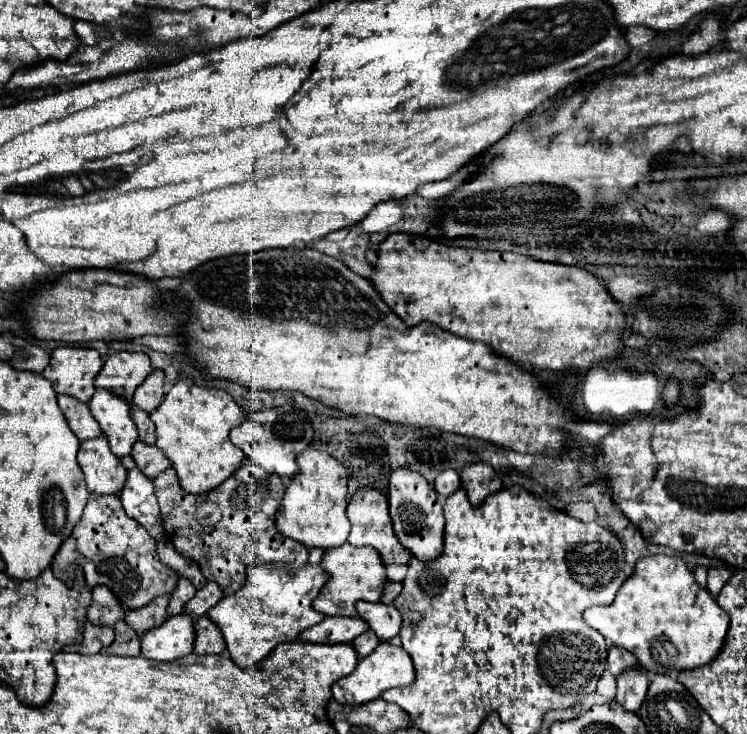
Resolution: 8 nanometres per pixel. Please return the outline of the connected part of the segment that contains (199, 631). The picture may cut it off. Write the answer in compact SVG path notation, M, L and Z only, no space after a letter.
M209 617L195 619L195 653L197 655L221 655L225 653L225 641L219 627Z

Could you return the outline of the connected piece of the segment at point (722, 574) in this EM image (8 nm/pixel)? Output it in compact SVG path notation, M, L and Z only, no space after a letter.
M711 567L707 571L707 591L717 597L719 591L723 589L723 585L729 581L731 577L731 571L727 567Z

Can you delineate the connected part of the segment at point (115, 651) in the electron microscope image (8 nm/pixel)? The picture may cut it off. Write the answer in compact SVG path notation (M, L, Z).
M124 620L118 621L113 628L115 640L113 645L103 649L103 653L107 653L107 655L121 655L121 657L139 657L141 655L141 643L139 640L137 643L137 636L132 636L135 631L125 624Z

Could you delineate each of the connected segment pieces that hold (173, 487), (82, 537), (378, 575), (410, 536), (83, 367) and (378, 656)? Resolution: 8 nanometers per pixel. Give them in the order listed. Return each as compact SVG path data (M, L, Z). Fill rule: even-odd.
M253 461L241 465L225 483L205 495L189 495L179 487L177 475L173 469L161 473L155 479L155 495L161 507L163 529L177 553L193 559L207 581L215 581L225 595L237 591L247 573L247 547L255 547L255 565L257 563L289 563L293 569L307 565L307 549L289 541L277 533L273 517L281 505L285 485L281 477L265 473ZM203 503L215 505L203 505ZM203 511L203 515L201 515Z
M89 495L89 501L79 523L75 525L73 535L61 545L51 565L55 577L65 583L67 573L75 575L77 567L83 571L83 579L89 587L109 587L125 611L141 609L155 597L171 593L179 579L173 569L161 565L155 539L145 531L143 525L127 517L117 495Z
M345 543L337 549L327 549L321 561L321 567L329 573L329 579L325 587L321 589L319 597L313 601L313 609L329 615L329 617L353 617L357 615L355 603L365 601L381 601L383 587L387 583L385 567L381 565L381 557L377 551L369 547L353 547L351 543Z
M409 469L393 471L389 481L389 511L395 535L413 557L433 561L443 553L443 505L423 475Z
M57 347L51 353L51 361L43 371L53 383L55 393L71 395L83 403L95 393L95 377L103 367L103 359L95 349L85 347Z
M379 643L373 653L363 657L355 671L343 679L339 679L333 685L333 699L341 705L363 705L367 701L373 701L381 697L383 691L391 687L401 687L401 685L411 685L415 681L415 669L409 653L405 653L403 647L393 647L389 643Z

